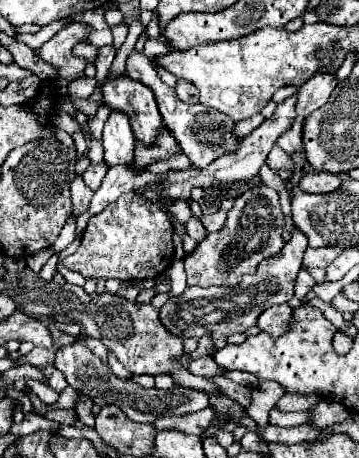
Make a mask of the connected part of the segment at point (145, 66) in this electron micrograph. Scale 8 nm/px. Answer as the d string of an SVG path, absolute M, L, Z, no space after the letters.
M133 51L127 59L127 75L131 79L137 79L141 83L145 83L147 87L151 87L151 91L155 93L159 111L163 115L163 123L171 129L171 133L175 135L181 151L191 159L193 167L207 167L209 163L213 163L213 159L217 159L219 155L227 155L231 151L237 151L239 147L239 137L235 135L235 121L229 119L229 115L223 115L221 111L215 111L211 107L205 107L201 103L197 105L187 105L183 101L179 101L177 93L173 87L167 87L157 71L151 59L147 59L143 53Z

